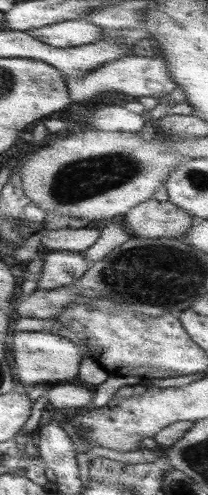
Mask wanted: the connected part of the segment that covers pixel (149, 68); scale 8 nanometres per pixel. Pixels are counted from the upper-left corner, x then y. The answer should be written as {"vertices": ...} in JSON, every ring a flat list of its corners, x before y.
{"vertices":[[137,55,124,56,114,62,103,64,100,68,88,72,86,76,66,77,66,86,68,86,69,98,73,104,90,102,96,100,98,96,104,97,105,95,112,98,117,95,138,98,164,96,176,89,176,84,174,84,174,79,171,77,164,59,158,56,142,57]]}

